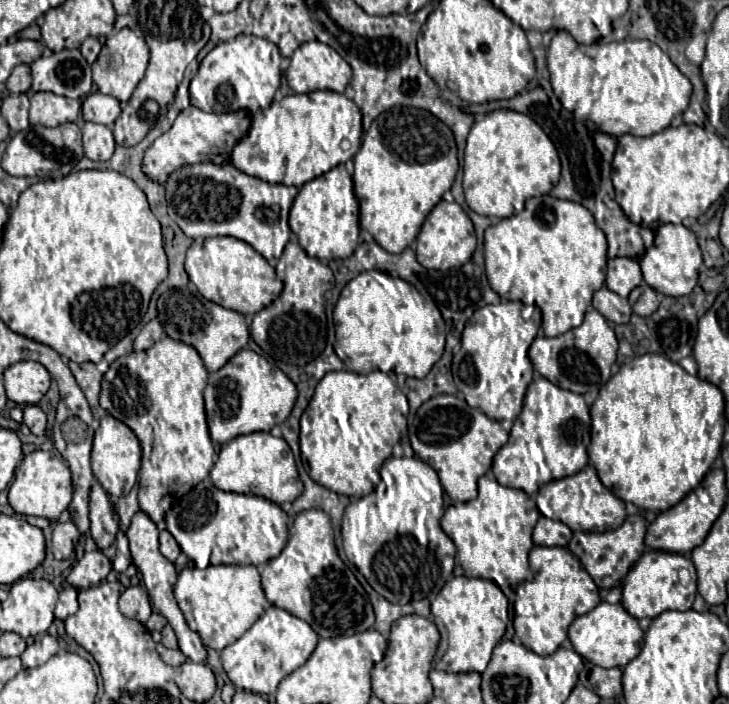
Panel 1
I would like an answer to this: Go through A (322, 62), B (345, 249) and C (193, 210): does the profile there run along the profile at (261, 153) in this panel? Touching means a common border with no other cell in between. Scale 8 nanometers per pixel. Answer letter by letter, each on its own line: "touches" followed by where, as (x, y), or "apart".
A: touches (321, 89)
B: touches (322, 174)
C: touches (260, 178)

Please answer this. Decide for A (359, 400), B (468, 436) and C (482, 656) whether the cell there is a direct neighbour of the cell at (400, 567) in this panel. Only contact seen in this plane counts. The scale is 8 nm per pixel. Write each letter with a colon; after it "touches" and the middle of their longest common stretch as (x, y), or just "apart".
A: touches (379, 472)
B: touches (429, 464)
C: touches (440, 589)

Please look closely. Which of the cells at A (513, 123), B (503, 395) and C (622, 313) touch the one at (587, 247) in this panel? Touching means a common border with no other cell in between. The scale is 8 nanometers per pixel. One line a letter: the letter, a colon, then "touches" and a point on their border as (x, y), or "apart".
A: touches (523, 205)
B: touches (528, 304)
C: touches (594, 294)

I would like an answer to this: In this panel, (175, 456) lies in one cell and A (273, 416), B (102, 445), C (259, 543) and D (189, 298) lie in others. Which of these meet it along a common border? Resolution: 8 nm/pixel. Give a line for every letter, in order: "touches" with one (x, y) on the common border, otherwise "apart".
A: touches (206, 411)
B: touches (134, 435)
C: touches (183, 495)
D: touches (192, 347)

